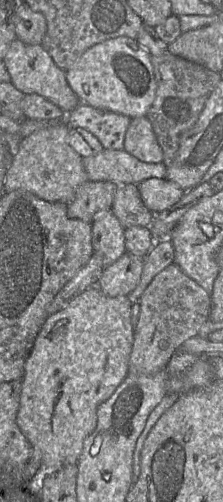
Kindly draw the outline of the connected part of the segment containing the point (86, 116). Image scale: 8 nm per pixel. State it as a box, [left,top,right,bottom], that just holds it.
[65,103,131,150]

